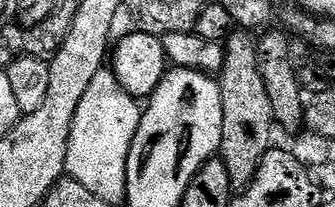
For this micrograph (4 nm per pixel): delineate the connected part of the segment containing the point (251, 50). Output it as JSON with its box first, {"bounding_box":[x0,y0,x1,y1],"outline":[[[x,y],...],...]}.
{"bounding_box":[217,29,277,189],"outline":[[[236,29],[225,40],[225,61],[217,76],[221,89],[221,145],[217,155],[223,160],[225,169],[229,169],[229,181],[232,188],[242,189],[253,181],[253,177],[261,165],[261,157],[272,150],[271,130],[276,130],[277,124],[273,117],[273,105],[269,105],[269,92],[265,90],[265,81],[259,68],[259,48],[257,39],[250,30]]]}

